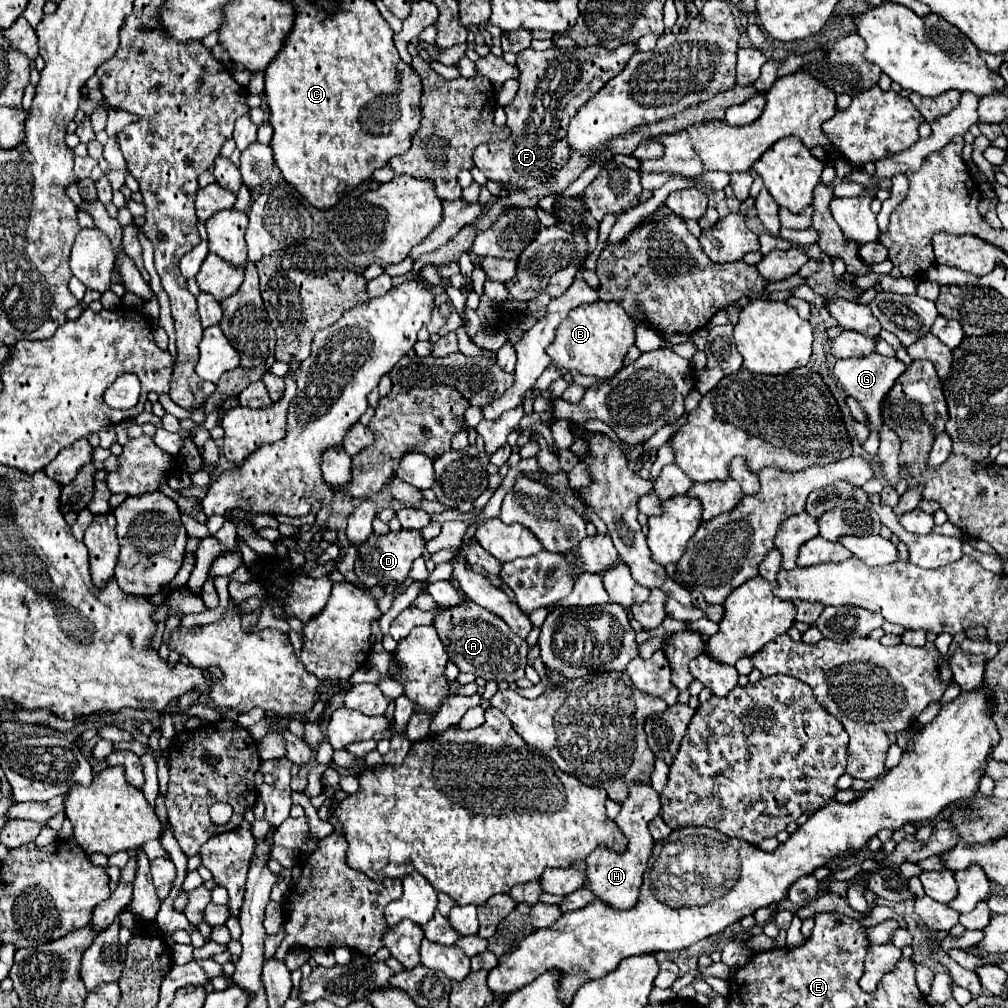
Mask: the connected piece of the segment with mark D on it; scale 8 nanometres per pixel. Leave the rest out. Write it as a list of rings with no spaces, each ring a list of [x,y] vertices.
[[[400,530],[400,532],[388,532],[384,536],[372,534],[370,542],[364,544],[358,552],[354,572],[360,578],[360,582],[364,582],[368,588],[402,584],[408,578],[412,562],[418,556],[422,556],[424,550],[426,550],[426,540],[420,530]]]

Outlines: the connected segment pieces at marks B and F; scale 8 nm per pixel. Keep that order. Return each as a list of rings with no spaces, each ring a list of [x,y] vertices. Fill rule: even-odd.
[[[604,300],[582,304],[574,308],[556,328],[554,342],[552,346],[548,346],[548,356],[558,366],[558,370],[592,374],[598,378],[612,378],[622,368],[624,354],[634,344],[634,328],[634,320],[628,318],[620,304]]]
[[[624,44],[618,50],[600,52],[594,48],[548,48],[536,52],[526,48],[516,54],[520,68],[520,88],[514,100],[504,106],[510,128],[508,140],[480,144],[474,150],[474,164],[486,178],[494,182],[510,182],[512,186],[526,190],[556,172],[570,158],[570,148],[566,142],[566,130],[570,118],[576,116],[578,108],[584,106],[608,80],[624,70],[634,54],[632,44]],[[592,50],[592,52],[590,52]]]

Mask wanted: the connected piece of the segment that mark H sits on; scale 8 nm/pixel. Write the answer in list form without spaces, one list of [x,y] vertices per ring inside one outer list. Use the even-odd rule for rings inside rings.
[[[650,784],[632,786],[628,800],[622,804],[620,814],[614,820],[622,828],[622,834],[628,838],[626,852],[617,854],[600,846],[586,858],[586,884],[584,886],[588,890],[592,890],[592,894],[598,900],[602,900],[604,904],[618,908],[618,910],[628,910],[628,908],[636,906],[638,892],[642,886],[642,874],[646,870],[646,864],[648,864],[648,858],[650,858],[652,846],[654,846],[654,840],[648,832],[648,822],[658,814],[660,814],[660,798],[652,790],[652,786]]]

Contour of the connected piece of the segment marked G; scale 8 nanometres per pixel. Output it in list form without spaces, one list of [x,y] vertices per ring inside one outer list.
[[[872,354],[872,356],[864,356],[864,358],[846,358],[846,360],[836,360],[834,368],[832,368],[832,374],[834,378],[842,384],[844,392],[858,400],[858,404],[862,406],[868,422],[870,422],[870,428],[874,432],[880,434],[880,428],[882,428],[882,402],[888,394],[888,388],[892,388],[892,384],[896,382],[896,378],[906,370],[906,366],[898,360],[898,358],[888,358],[888,356],[880,356],[880,354]]]

